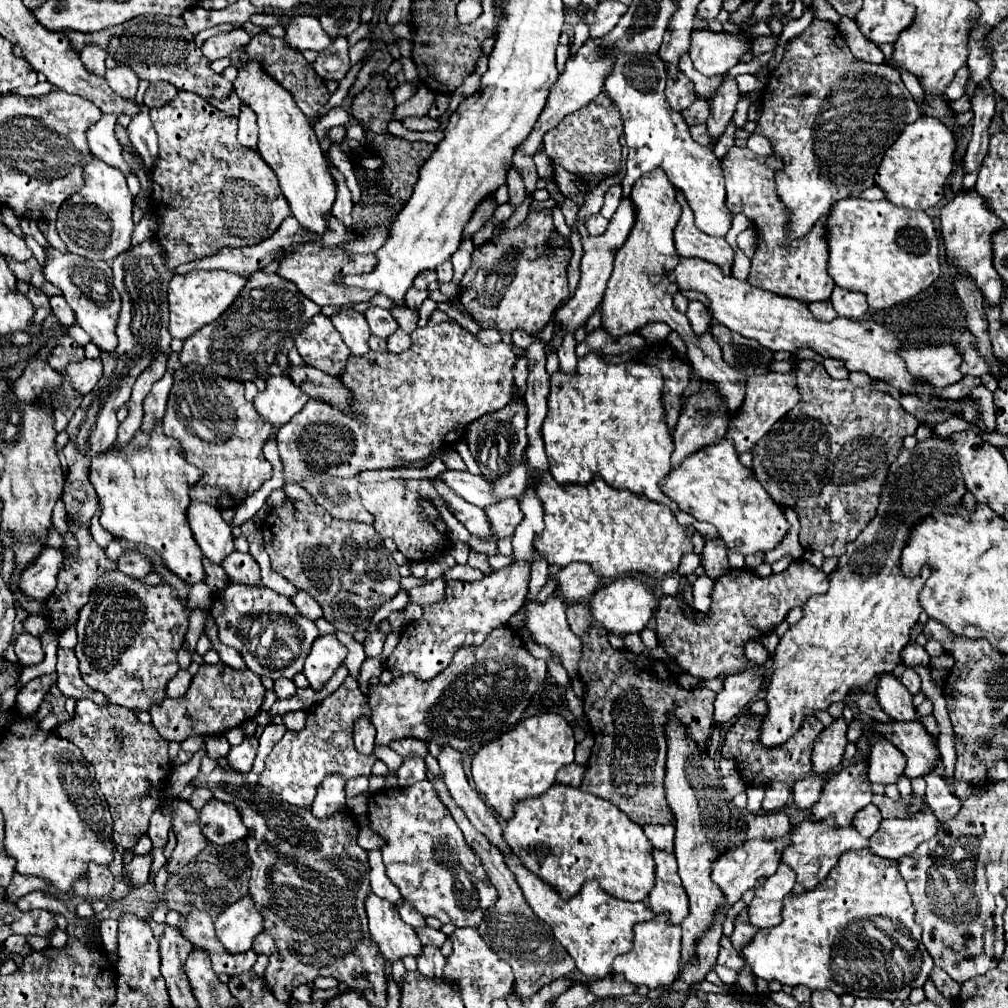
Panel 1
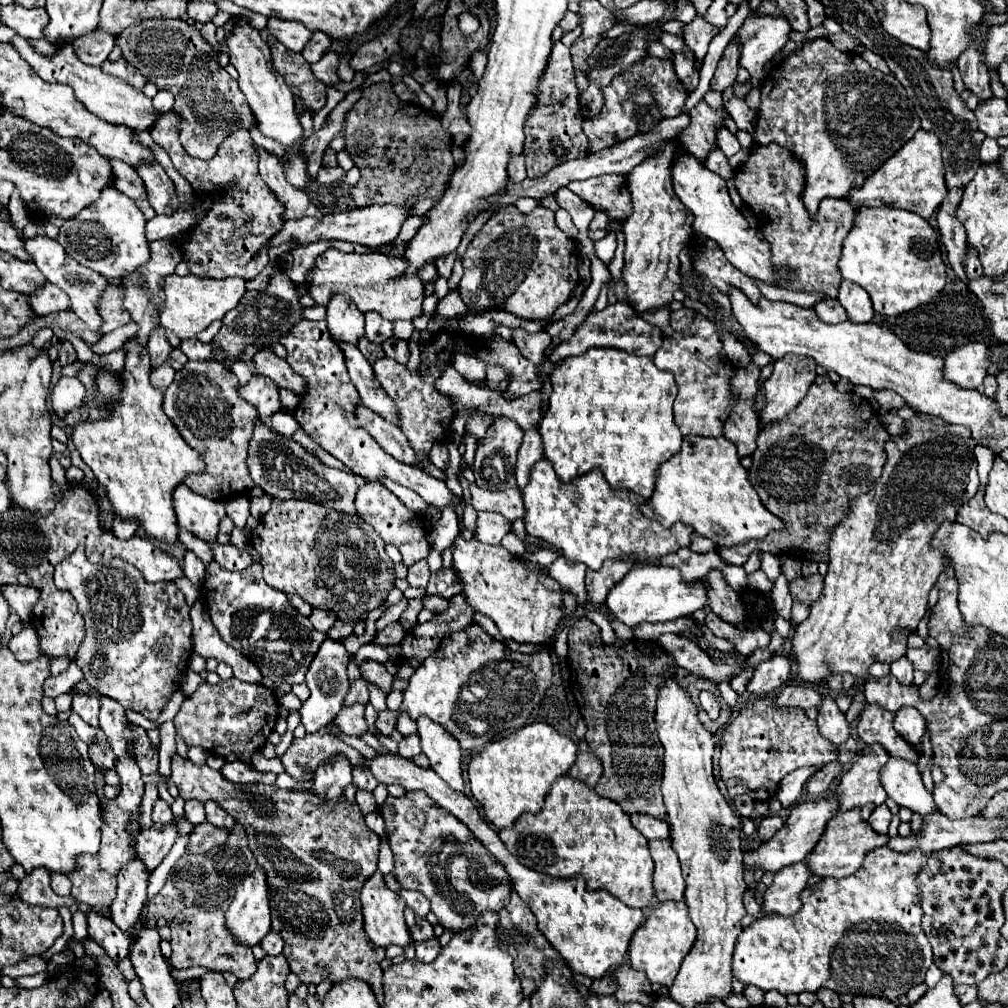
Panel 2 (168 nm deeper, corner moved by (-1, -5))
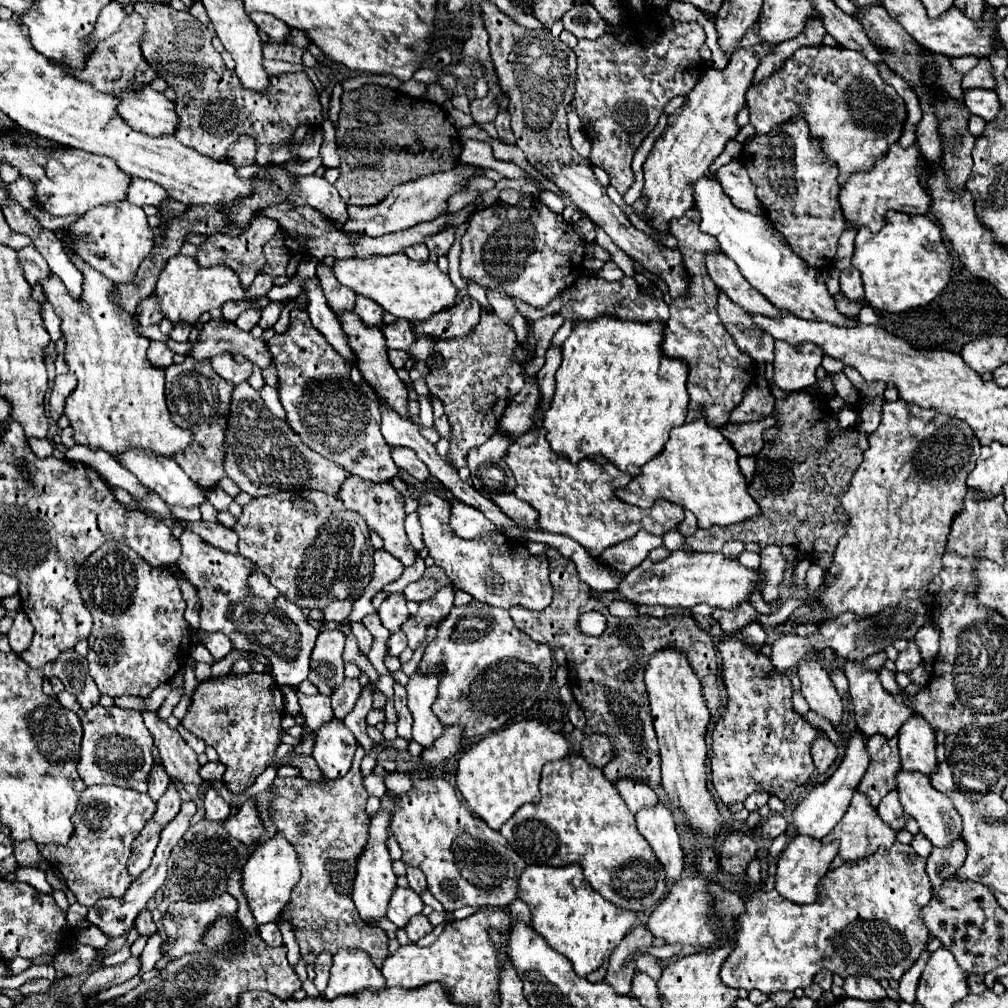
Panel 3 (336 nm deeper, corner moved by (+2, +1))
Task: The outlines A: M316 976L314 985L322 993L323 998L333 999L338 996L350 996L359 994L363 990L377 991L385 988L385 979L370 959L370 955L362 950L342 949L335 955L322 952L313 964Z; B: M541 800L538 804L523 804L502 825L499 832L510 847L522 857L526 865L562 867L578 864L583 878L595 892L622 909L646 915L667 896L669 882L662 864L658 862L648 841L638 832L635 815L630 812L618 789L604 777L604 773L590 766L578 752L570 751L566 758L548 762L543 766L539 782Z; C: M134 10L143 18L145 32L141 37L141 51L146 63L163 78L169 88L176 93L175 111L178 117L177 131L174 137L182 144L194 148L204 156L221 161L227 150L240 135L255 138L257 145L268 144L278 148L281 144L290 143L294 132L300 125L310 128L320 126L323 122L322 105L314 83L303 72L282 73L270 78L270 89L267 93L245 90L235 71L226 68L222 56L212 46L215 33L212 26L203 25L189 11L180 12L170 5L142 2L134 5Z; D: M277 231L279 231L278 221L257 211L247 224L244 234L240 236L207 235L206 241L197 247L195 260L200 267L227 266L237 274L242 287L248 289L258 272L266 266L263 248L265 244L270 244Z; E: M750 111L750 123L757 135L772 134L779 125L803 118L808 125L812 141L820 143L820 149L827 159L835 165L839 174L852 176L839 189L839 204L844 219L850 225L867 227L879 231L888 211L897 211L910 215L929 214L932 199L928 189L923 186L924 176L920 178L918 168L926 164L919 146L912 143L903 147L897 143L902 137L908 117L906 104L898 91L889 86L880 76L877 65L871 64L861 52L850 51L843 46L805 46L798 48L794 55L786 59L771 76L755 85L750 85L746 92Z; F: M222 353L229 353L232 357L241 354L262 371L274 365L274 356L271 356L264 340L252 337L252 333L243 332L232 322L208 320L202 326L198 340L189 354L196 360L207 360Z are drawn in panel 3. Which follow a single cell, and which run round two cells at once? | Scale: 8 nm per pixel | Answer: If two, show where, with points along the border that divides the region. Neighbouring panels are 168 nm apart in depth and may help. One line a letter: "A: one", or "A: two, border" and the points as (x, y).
A: two, border (333, 955), (328, 980), (322, 994)
B: one
C: one
D: one
E: two, border (896, 143), (894, 142), (868, 171), (852, 175)
F: one

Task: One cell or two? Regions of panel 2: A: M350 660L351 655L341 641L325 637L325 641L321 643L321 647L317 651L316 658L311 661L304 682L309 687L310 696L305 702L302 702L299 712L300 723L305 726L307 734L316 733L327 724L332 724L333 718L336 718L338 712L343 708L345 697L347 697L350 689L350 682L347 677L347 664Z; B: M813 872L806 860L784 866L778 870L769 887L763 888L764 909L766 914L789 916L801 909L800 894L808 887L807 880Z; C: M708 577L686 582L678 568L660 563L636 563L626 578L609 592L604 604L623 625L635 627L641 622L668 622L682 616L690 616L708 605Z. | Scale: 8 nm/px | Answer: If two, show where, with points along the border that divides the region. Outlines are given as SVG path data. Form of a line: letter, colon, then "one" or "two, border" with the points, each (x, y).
A: one
B: one
C: one

